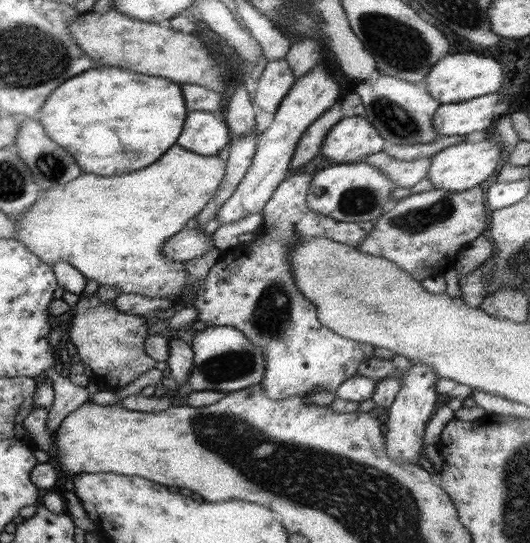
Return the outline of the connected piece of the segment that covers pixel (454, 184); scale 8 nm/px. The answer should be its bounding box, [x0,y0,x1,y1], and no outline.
[426,138,502,192]

